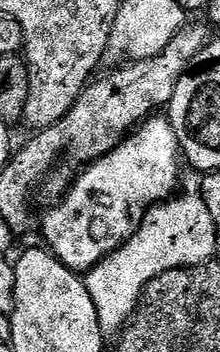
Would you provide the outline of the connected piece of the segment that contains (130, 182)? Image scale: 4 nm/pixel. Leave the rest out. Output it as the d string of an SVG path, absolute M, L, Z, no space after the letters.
M155 115L150 119L143 122L142 125L138 126L130 135L124 136L122 140L118 142L114 147L107 150L102 157L92 160L90 164L86 166L87 169L83 174L76 176L74 178L73 184L70 189L67 190L65 196L55 205L47 214L42 214L41 225L43 221L43 237L47 242L45 242L46 248L50 252L54 253L60 261L69 269L76 271L86 271L91 268L92 265L96 265L99 261L106 259L108 253L112 253L114 249L118 249L132 233L135 232L140 221L143 220L143 214L147 212L149 207L154 207L170 198L172 194L176 192L175 189L179 185L179 161L181 165L181 150L179 147L179 140L177 135L173 131L170 120L166 116L159 117L163 115Z

